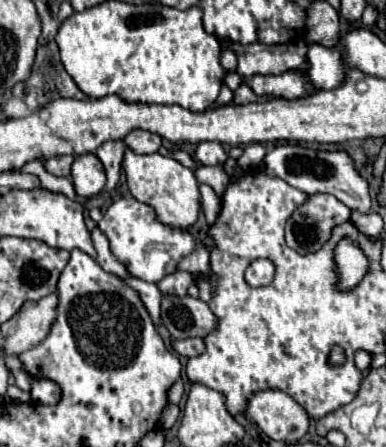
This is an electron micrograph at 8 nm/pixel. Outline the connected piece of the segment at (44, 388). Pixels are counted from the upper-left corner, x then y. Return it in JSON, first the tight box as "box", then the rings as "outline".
{"box":[30,378,60,404],"outline":[[[34,378],[32,380],[32,390],[30,390],[30,400],[36,404],[54,404],[60,396],[58,384],[46,378]]]}

